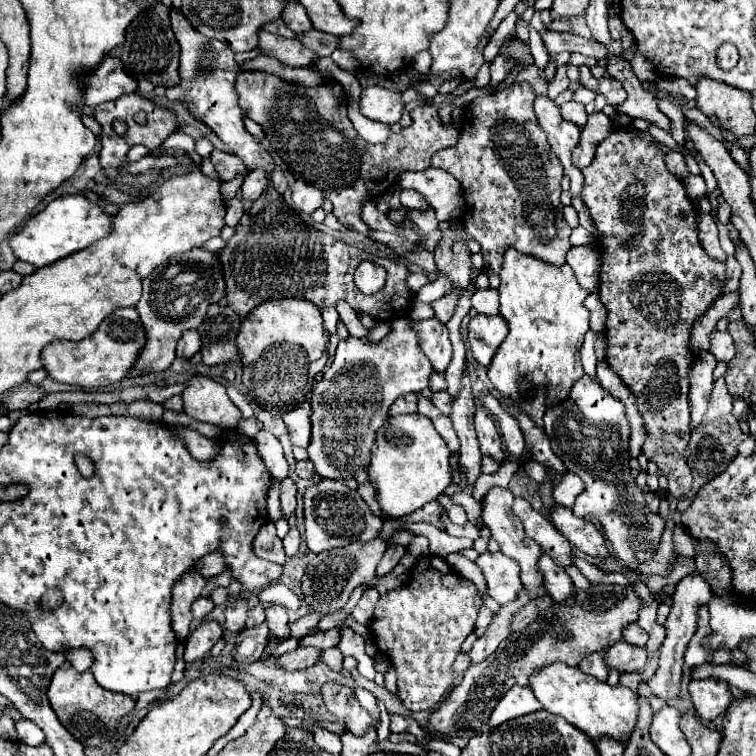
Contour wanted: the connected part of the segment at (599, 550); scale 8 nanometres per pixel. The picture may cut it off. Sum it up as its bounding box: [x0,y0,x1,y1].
[550,505,610,561]

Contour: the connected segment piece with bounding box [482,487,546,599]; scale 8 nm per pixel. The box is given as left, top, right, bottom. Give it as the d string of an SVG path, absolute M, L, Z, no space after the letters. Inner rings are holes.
M502 487L488 489L488 493L482 499L482 521L490 529L492 539L498 541L500 551L520 565L520 579L522 579L524 587L530 589L532 599L538 599L538 597L546 595L546 589L542 587L542 575L536 571L536 561L540 557L540 547L538 547L538 543L534 543L534 539L526 537L522 521L512 513L512 501L514 501L514 495L508 489L502 489Z

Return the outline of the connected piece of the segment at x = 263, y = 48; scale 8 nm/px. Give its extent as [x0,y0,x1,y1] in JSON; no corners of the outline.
[258,31,318,67]

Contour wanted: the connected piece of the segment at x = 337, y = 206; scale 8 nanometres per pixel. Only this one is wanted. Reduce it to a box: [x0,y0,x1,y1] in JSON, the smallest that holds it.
[236,73,458,235]

